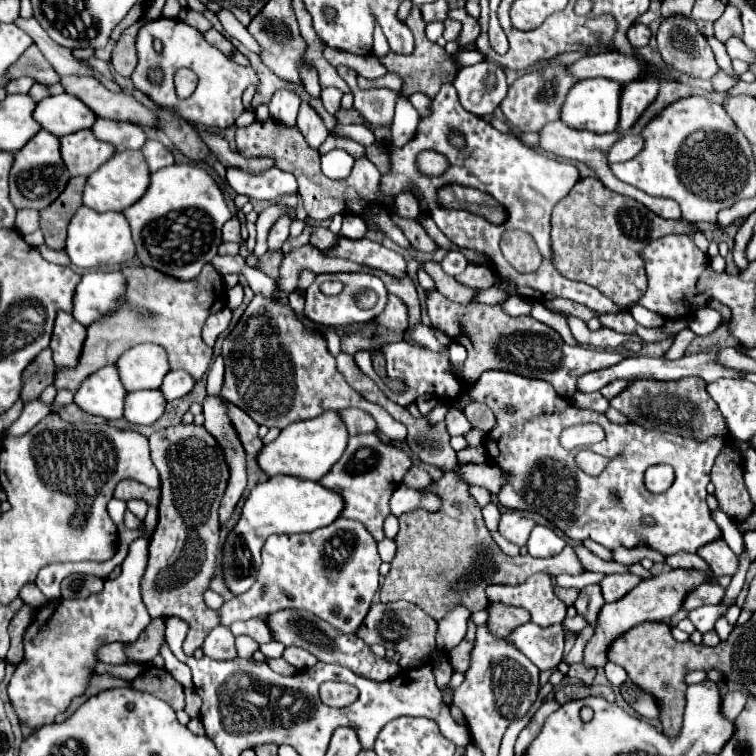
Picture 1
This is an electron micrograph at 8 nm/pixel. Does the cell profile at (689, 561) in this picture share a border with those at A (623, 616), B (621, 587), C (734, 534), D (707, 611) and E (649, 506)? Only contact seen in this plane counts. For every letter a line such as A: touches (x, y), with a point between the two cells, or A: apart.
A: touches (693, 568)
B: apart
C: apart
D: apart
E: touches (682, 550)

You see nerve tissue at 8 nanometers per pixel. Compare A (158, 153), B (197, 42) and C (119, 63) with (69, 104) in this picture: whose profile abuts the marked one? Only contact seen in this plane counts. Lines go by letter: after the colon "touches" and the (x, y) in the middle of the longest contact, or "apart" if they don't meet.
A: apart
B: apart
C: apart

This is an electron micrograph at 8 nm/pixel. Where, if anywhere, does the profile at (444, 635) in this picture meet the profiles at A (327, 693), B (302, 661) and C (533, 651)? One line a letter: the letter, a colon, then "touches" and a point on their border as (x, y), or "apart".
A: apart
B: apart
C: apart

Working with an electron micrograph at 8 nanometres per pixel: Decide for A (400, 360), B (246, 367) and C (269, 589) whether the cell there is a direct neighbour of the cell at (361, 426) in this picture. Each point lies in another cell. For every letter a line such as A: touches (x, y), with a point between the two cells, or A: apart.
A: apart
B: touches (363, 410)
C: apart

